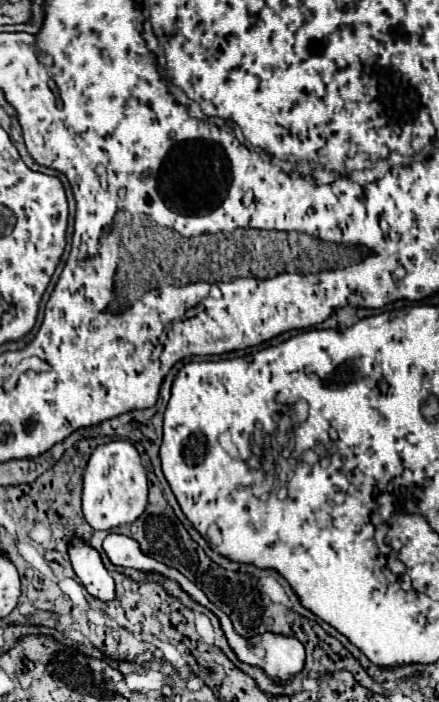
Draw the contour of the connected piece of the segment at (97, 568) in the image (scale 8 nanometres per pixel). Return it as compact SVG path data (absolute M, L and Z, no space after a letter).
M72 536L68 542L68 556L76 576L92 596L100 600L114 598L114 580L96 548L92 548L82 536Z

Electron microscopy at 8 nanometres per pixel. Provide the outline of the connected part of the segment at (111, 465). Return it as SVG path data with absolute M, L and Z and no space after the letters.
M128 440L102 444L92 452L84 470L84 518L94 530L110 530L116 526L132 524L146 508L148 490L148 478L138 450Z

